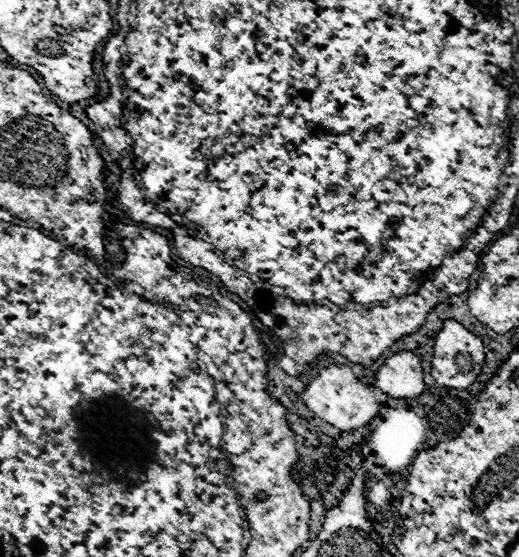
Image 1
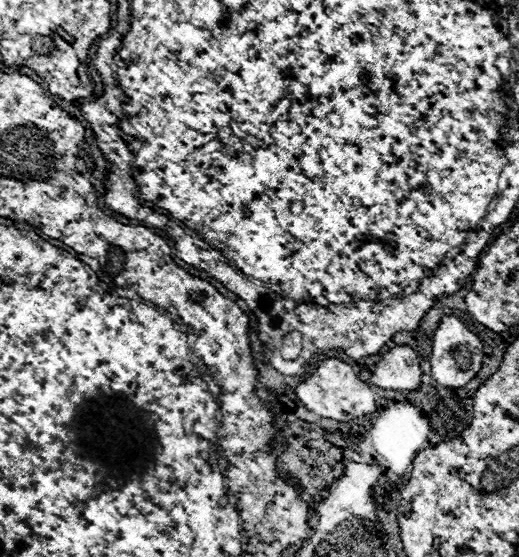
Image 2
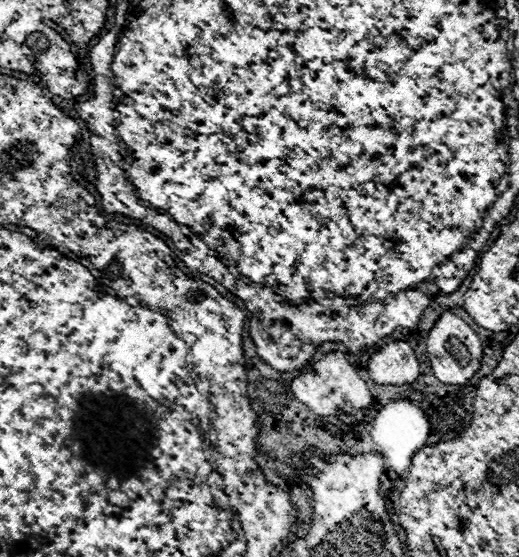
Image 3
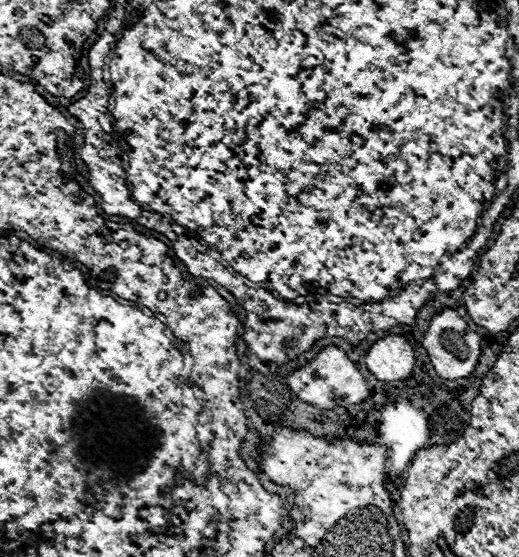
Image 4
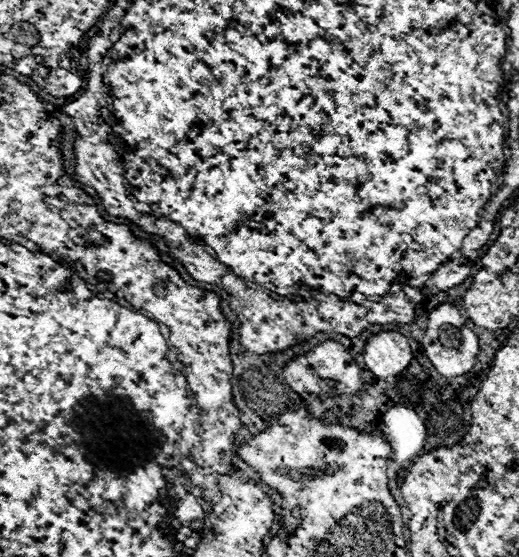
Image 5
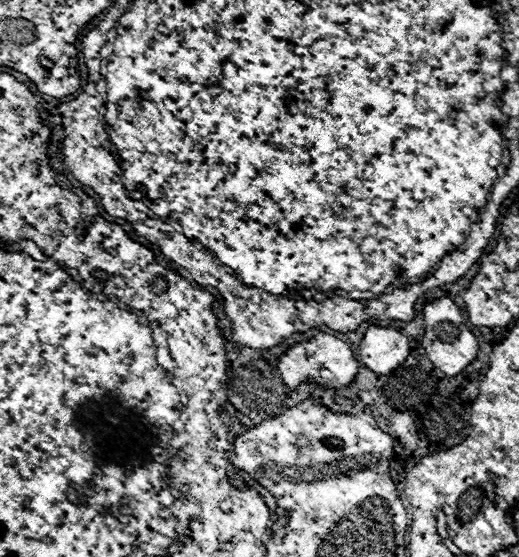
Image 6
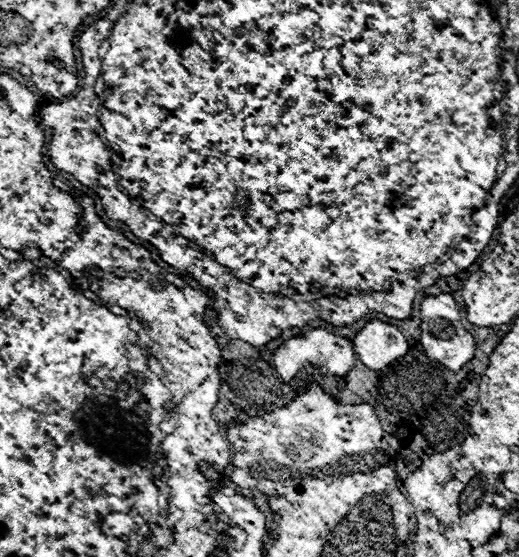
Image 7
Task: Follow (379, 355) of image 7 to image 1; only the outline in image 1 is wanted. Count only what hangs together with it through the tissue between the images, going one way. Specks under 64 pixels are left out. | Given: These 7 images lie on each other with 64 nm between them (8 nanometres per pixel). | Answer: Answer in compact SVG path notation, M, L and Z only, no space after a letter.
M400 350L386 358L374 378L376 386L394 398L416 398L424 390L422 364L410 350Z

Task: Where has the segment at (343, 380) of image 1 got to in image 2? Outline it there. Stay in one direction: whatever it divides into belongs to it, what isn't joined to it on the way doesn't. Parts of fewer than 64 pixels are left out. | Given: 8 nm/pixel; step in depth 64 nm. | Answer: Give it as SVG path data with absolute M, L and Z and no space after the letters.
M328 358L324 360L306 380L298 382L294 386L294 392L298 396L298 400L314 414L322 416L322 418L332 418L338 422L350 422L360 414L368 414L376 410L374 404L374 392L370 390L370 386L366 382L362 382L356 372L352 370L352 366L348 366L344 360L340 358Z

